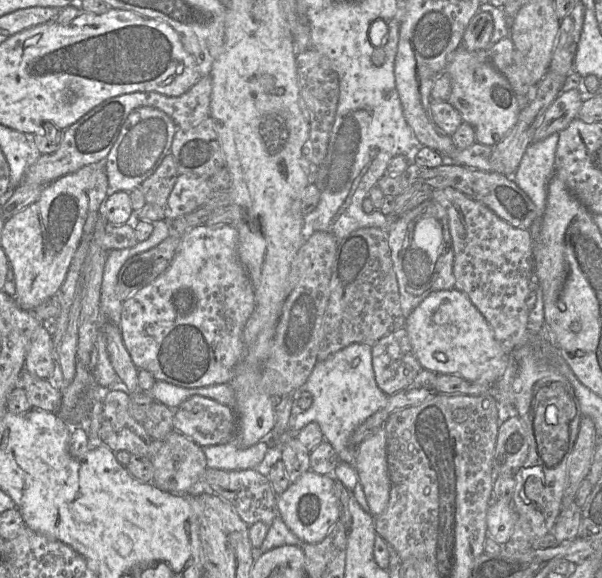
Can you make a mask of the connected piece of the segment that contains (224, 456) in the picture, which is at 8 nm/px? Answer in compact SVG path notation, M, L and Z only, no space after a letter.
M265 439L248 448L239 447L236 440L202 448L208 468L231 471L257 468L269 447L268 439Z

